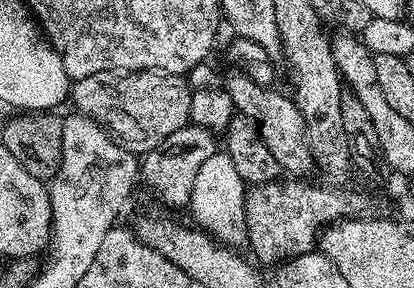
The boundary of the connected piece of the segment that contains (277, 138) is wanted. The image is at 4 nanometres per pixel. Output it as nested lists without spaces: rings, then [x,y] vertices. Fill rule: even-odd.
[[[233,70],[232,76],[223,80],[224,87],[230,93],[237,112],[245,115],[262,133],[262,141],[266,141],[266,149],[274,153],[274,161],[278,161],[281,172],[292,177],[304,177],[308,170],[313,170],[312,149],[308,146],[308,130],[300,110],[296,108],[295,98],[276,91],[275,86],[263,87],[258,81],[250,81],[241,71]]]

